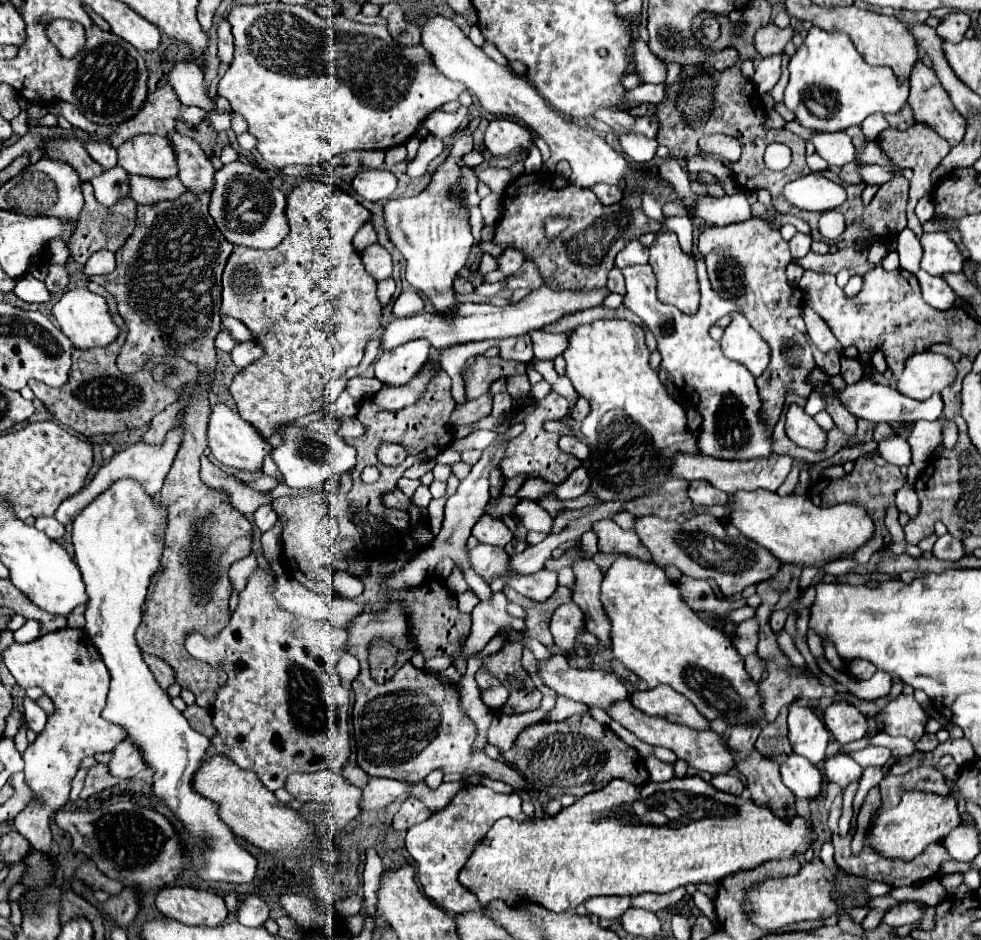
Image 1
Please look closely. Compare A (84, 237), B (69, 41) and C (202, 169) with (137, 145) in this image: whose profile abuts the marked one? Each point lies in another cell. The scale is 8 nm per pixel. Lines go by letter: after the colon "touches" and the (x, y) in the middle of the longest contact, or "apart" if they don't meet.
A: apart
B: apart
C: touches (174, 155)

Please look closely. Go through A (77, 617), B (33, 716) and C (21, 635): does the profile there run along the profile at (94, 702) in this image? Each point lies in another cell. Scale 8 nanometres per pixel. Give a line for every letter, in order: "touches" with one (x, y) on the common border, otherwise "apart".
A: touches (74, 628)
B: touches (44, 726)
C: touches (26, 642)

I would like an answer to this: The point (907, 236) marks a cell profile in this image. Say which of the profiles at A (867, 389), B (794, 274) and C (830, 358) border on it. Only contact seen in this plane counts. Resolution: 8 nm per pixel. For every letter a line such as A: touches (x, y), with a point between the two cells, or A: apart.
A: apart
B: apart
C: apart

